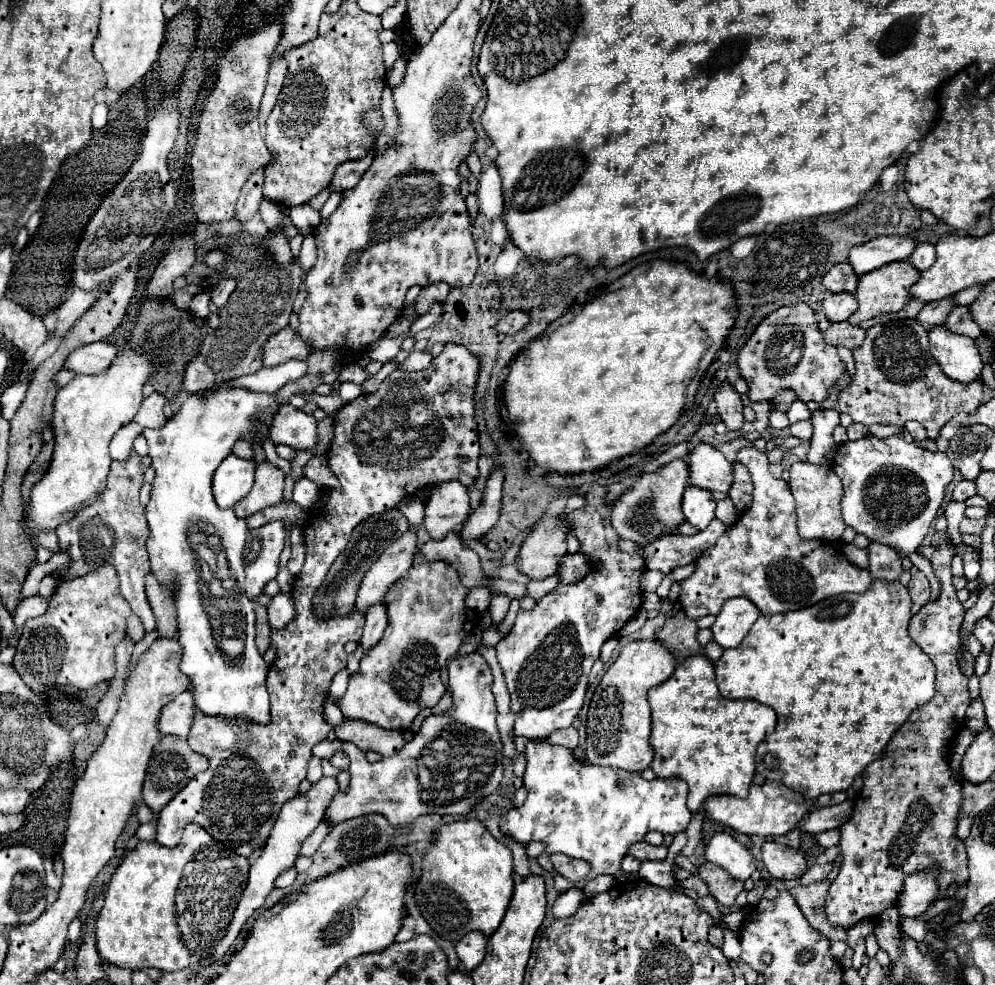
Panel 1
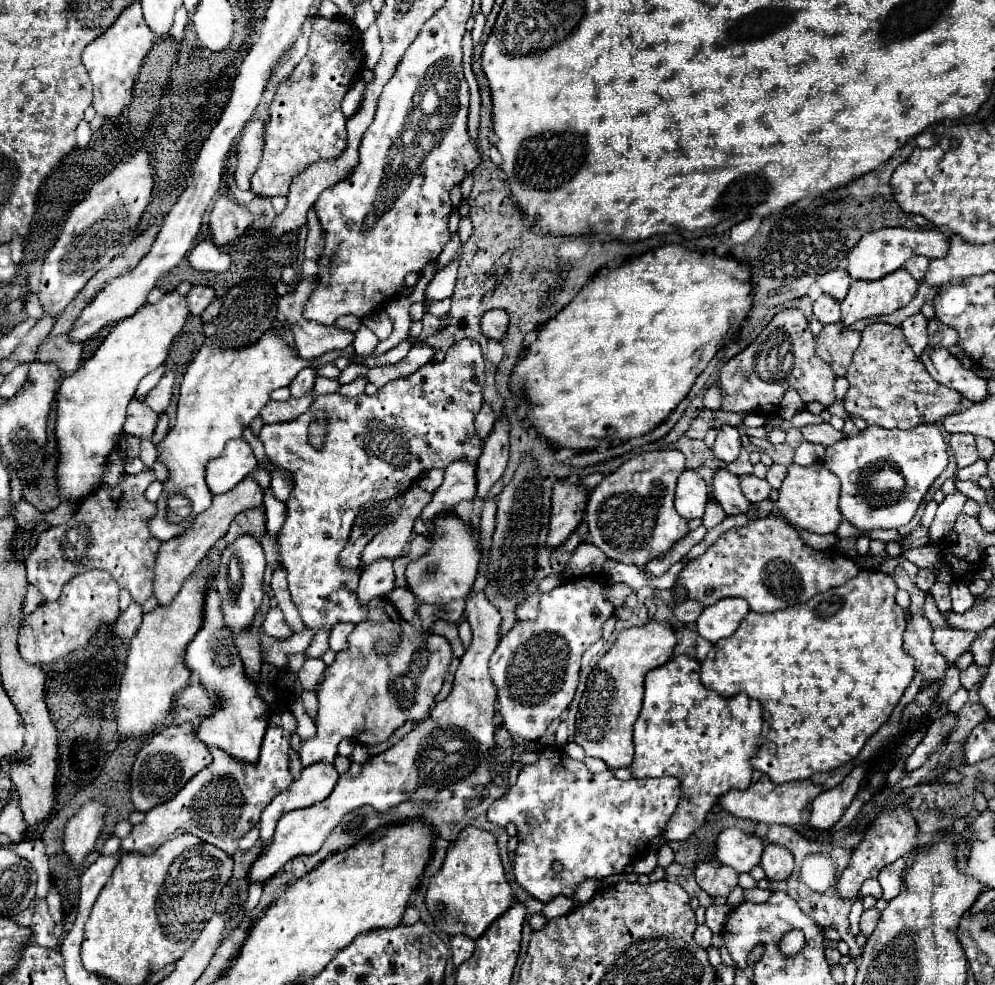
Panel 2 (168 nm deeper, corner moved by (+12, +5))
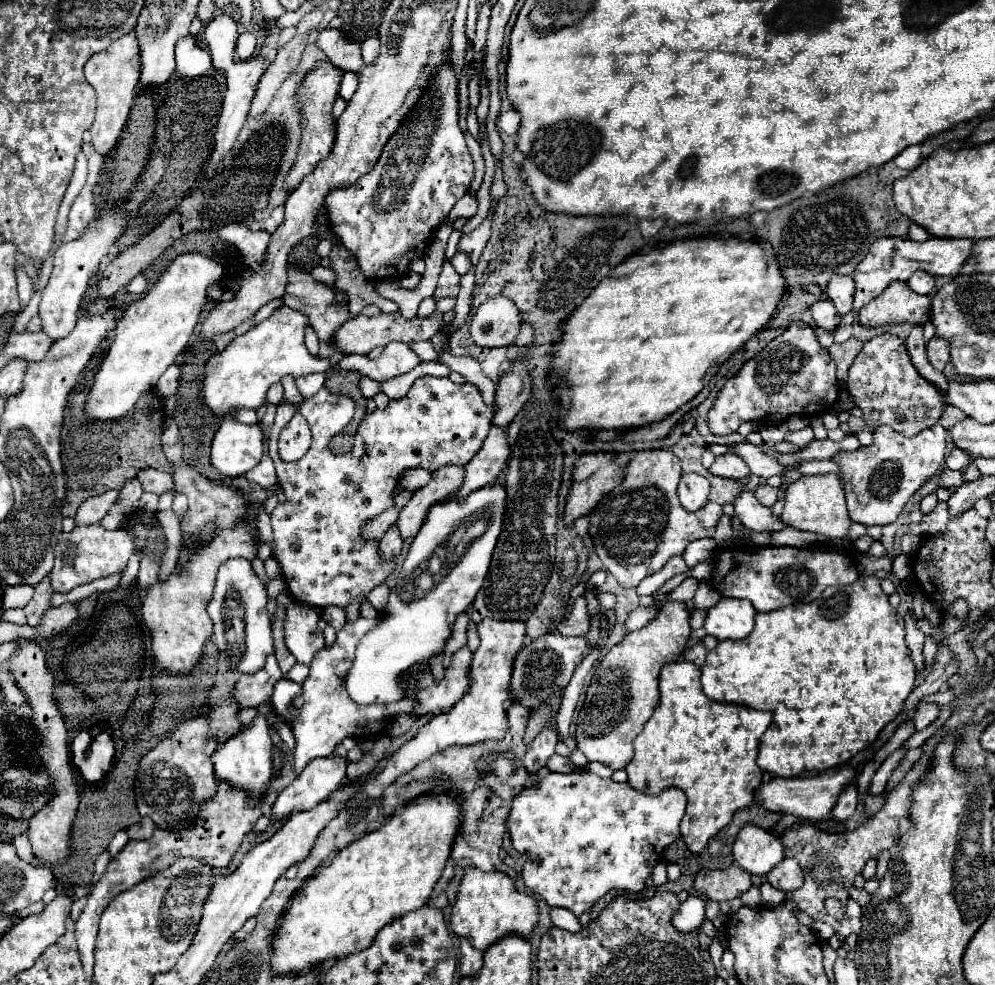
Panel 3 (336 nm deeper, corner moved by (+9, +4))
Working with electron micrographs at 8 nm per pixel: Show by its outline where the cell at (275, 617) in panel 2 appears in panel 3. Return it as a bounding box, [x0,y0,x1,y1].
[286,602,324,664]

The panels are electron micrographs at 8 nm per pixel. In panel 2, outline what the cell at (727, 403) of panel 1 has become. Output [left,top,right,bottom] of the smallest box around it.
[715,423,741,461]

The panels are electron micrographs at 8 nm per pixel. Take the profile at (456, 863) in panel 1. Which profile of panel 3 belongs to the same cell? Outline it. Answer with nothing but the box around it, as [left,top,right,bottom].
[452,868,538,952]

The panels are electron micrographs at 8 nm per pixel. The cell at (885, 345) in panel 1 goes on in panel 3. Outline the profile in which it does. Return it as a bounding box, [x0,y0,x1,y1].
[848,334,946,436]

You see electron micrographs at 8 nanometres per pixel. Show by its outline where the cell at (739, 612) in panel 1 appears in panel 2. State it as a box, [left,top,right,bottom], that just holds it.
[697,599,749,643]

